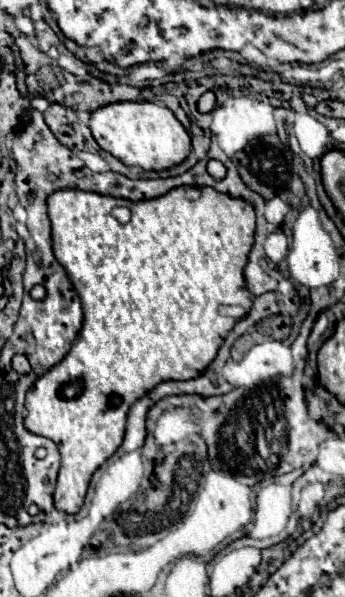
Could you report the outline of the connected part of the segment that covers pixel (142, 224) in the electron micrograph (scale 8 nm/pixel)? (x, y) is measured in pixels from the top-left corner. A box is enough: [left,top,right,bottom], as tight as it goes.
[25,188,256,514]

